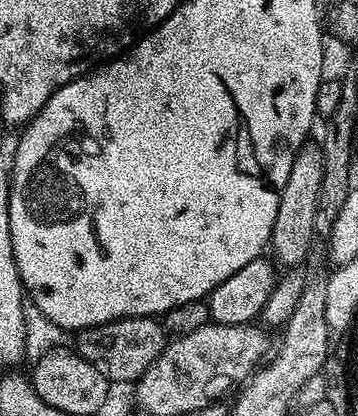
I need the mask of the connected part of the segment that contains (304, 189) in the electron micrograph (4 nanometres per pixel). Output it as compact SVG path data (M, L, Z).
M306 144L304 149L297 152L291 163L291 175L287 175L287 183L281 192L279 211L275 211L275 227L271 238L271 253L285 267L304 266L305 256L309 253L315 241L313 228L317 202L320 199L321 187L324 181L324 151L320 144Z

